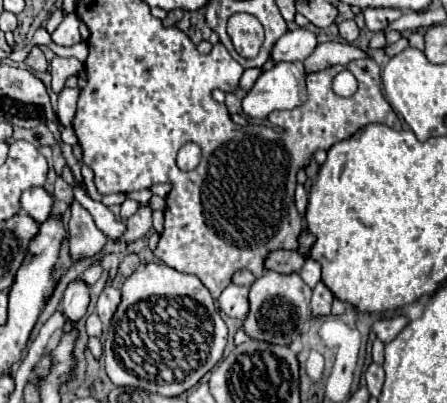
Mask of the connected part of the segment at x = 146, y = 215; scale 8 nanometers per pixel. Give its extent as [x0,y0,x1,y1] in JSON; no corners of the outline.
[120,189,152,243]

